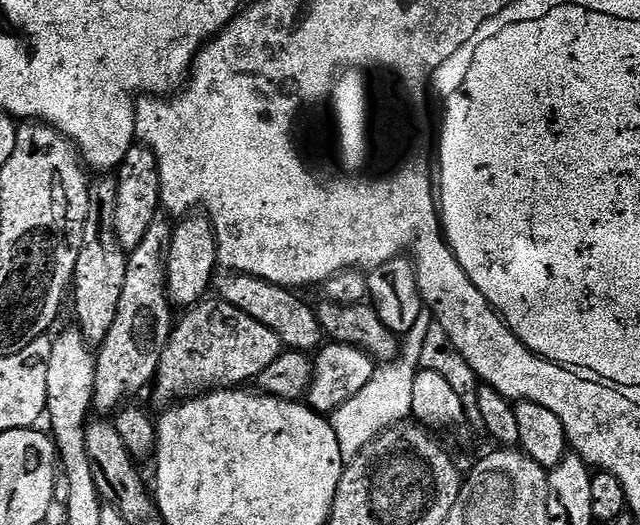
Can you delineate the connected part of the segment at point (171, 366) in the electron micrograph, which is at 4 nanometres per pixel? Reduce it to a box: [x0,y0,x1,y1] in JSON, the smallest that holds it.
[152,298,284,406]

